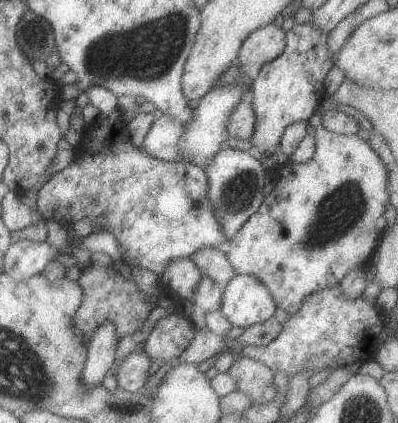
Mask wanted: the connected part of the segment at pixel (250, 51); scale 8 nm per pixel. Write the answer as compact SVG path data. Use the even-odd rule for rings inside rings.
M272 22L259 27L244 40L238 53L238 63L244 68L250 65L264 65L282 55L286 47L286 34L282 26Z

